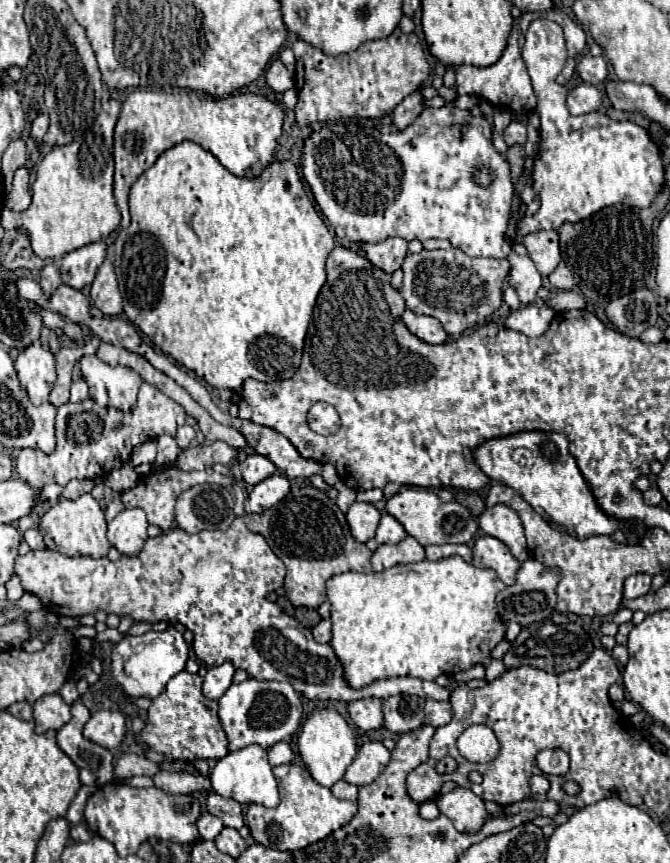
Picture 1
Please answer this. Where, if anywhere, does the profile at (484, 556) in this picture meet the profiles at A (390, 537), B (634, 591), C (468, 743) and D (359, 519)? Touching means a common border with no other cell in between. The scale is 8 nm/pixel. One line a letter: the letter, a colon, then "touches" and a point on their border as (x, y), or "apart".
A: apart
B: apart
C: apart
D: apart

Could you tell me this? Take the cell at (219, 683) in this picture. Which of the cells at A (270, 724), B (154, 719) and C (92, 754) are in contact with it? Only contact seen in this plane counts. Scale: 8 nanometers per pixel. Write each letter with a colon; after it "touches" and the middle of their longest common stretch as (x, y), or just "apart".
A: touches (225, 691)
B: touches (205, 695)
C: apart

